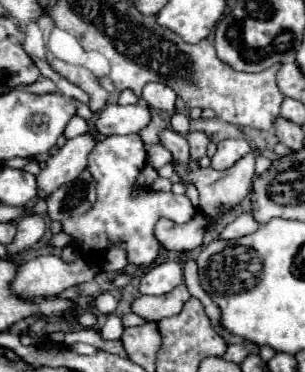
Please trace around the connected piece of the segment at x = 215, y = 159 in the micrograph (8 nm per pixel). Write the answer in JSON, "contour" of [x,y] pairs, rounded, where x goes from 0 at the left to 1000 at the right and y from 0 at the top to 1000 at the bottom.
{"contour":[[[728,376],[728,382],[715,382],[715,403],[695,419],[695,452],[748,457],[813,409],[826,409],[826,392],[807,376]]]}

